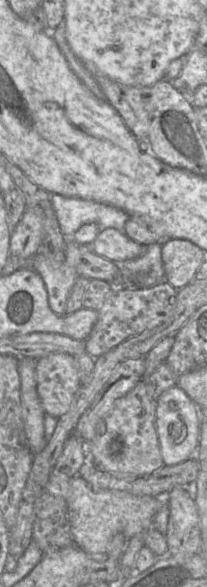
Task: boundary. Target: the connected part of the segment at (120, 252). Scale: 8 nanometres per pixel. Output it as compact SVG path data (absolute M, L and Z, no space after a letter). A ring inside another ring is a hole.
M114 228L100 230L91 244L93 252L115 263L139 257L145 247Z

